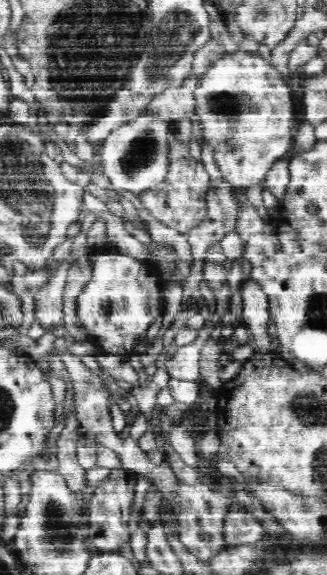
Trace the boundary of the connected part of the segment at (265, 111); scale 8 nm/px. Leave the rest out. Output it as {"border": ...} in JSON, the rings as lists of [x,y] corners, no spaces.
{"border":[[[240,52],[218,59],[196,89],[196,103],[196,113],[202,119],[203,135],[215,152],[215,159],[224,181],[232,186],[248,188],[261,180],[264,181],[272,161],[290,152],[292,129],[299,124],[299,121],[294,119],[290,89],[284,84],[282,76],[275,72],[268,61],[258,57],[258,53],[251,55]]]}

